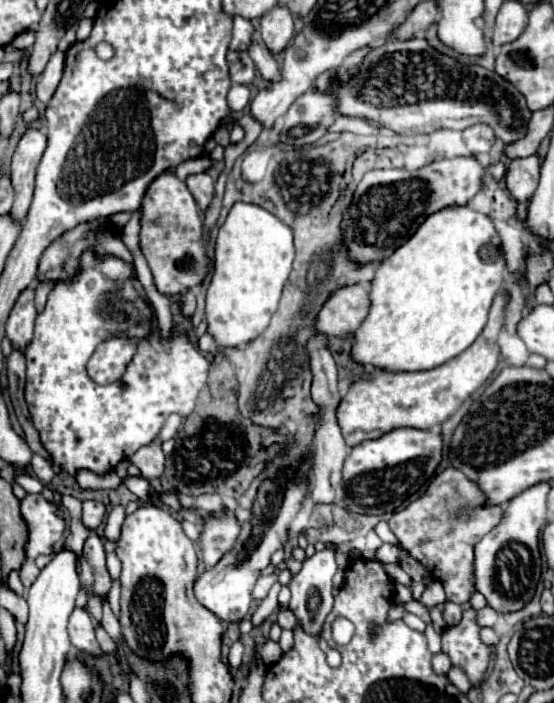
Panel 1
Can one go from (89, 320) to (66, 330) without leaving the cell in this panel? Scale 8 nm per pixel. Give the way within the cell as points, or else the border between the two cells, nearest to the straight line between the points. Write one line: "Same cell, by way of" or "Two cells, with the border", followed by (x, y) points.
Same cell, by way of (77, 327)

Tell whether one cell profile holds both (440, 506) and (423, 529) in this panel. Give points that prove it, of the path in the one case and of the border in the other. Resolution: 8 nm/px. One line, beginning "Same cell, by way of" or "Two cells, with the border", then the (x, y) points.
Same cell, by way of (441, 529)

